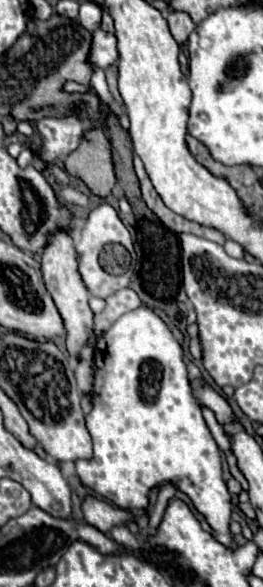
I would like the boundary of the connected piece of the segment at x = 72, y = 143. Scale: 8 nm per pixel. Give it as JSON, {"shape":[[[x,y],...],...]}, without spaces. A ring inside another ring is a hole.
{"shape":[[[74,115],[44,117],[36,121],[36,131],[42,139],[42,145],[38,147],[36,153],[38,159],[42,163],[54,163],[80,145],[80,139],[84,135],[84,125]]]}

